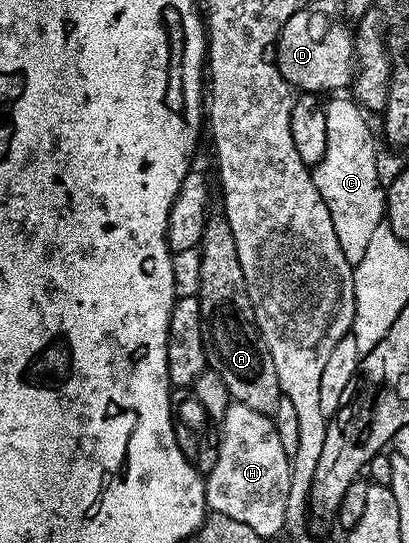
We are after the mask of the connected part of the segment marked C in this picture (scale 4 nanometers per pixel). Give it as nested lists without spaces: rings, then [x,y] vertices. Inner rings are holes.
[[[333,95],[328,98],[330,101],[324,102],[327,115],[327,151],[321,162],[312,166],[311,172],[319,195],[323,195],[323,203],[327,203],[327,211],[331,211],[331,223],[335,223],[335,235],[339,235],[339,247],[343,247],[347,263],[355,266],[359,263],[359,259],[363,259],[375,227],[382,225],[385,220],[385,186],[377,174],[379,149],[378,146],[373,146],[373,129],[368,121],[370,118],[352,96],[341,96],[345,95]]]

